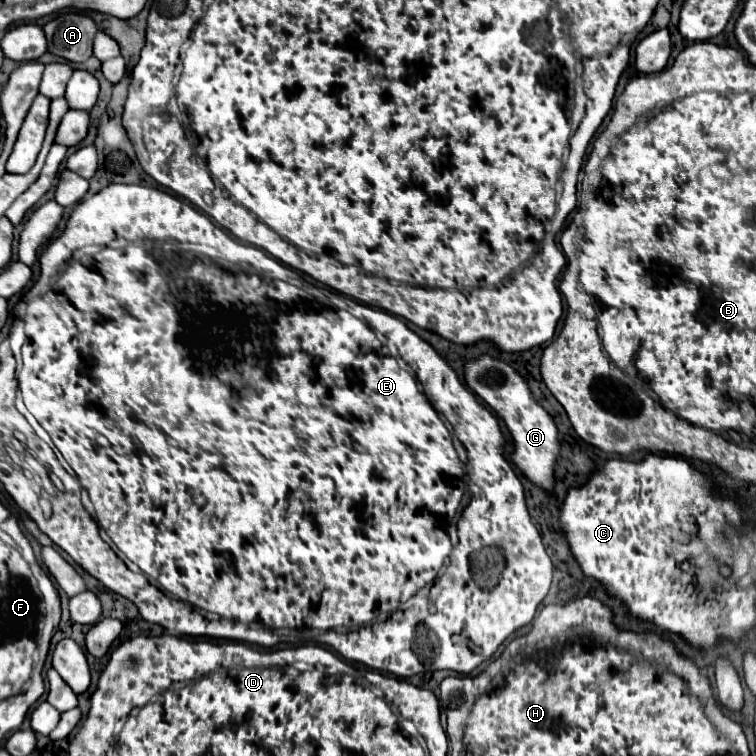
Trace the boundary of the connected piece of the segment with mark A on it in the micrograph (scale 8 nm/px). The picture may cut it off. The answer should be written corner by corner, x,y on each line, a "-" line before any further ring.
63,12
43,26
51,54
69,62
85,62
93,54
95,22
79,12

